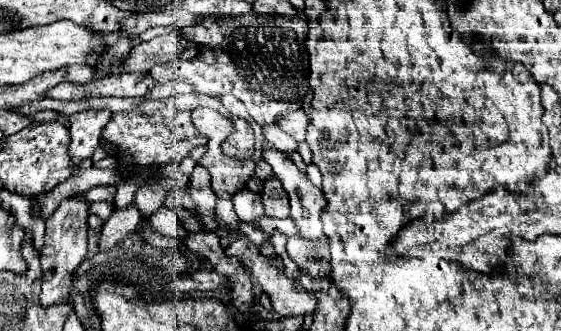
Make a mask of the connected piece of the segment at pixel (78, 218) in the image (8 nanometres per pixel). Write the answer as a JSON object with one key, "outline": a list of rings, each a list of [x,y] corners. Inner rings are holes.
{"outline":[[[75,193],[59,203],[59,207],[47,217],[47,233],[45,233],[45,245],[41,251],[41,267],[43,267],[43,291],[41,291],[41,303],[53,305],[69,297],[71,287],[71,273],[77,269],[77,265],[87,255],[87,219],[91,215],[89,211],[91,203],[83,199],[81,193]]]}

